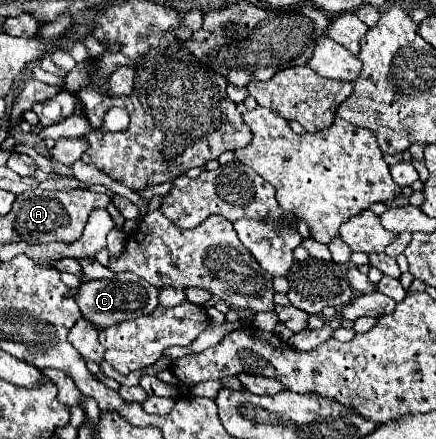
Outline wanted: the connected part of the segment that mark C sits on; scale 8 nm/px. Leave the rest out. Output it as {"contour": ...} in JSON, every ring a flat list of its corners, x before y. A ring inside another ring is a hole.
{"contour":[[121,272,117,274,113,280,89,280,83,282,77,290,79,294,75,294,75,300,79,296,79,308,81,308,81,316,85,320,89,320,93,326,97,326,99,330,125,322,129,318,137,318,141,314,149,314,157,308,157,294,159,290,155,286,151,286,149,282,141,280,139,276,135,276,133,272]]}

